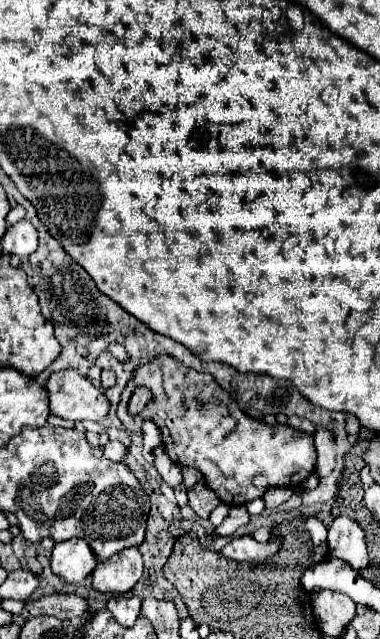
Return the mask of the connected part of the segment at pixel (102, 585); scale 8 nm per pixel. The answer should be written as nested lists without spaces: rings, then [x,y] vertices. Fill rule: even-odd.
[[[125,548],[119,554],[111,556],[107,560],[107,564],[105,564],[105,560],[97,564],[97,568],[93,572],[93,590],[105,592],[105,594],[109,594],[109,592],[111,594],[127,594],[139,582],[141,574],[143,574],[143,558],[141,558],[141,552],[137,548]]]

